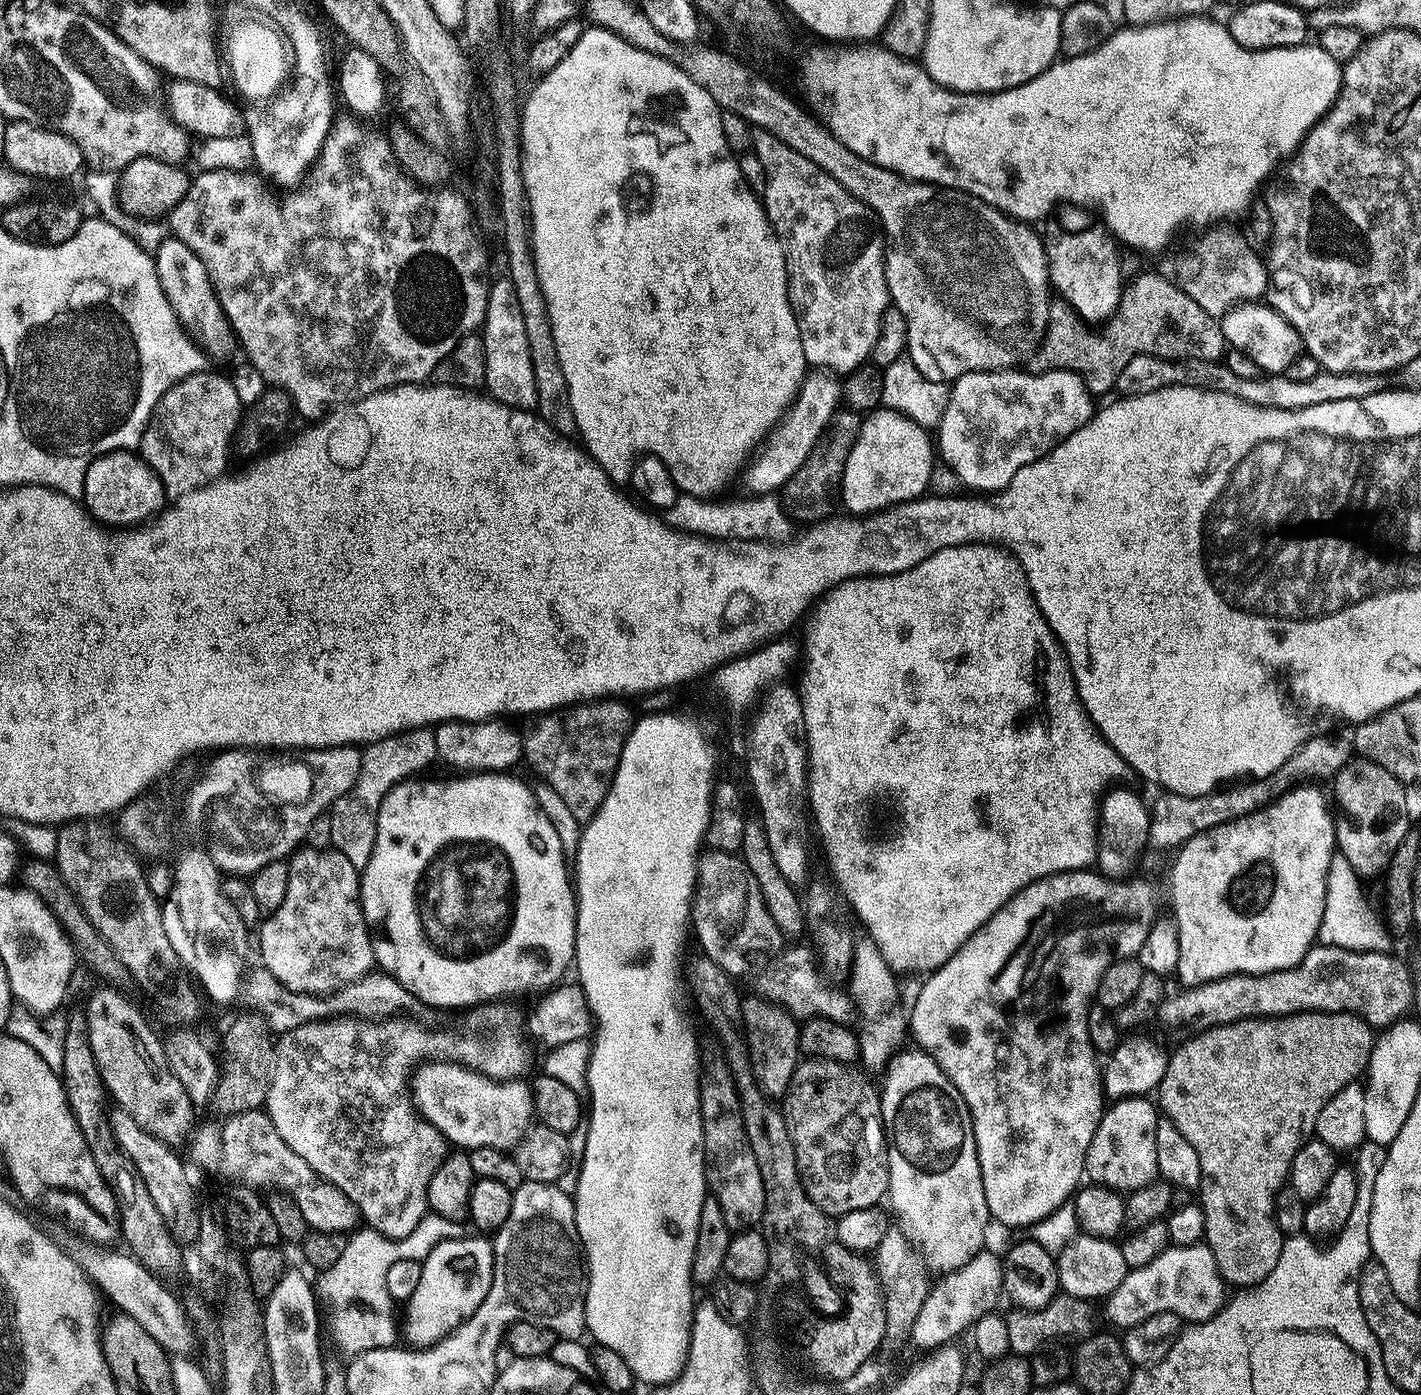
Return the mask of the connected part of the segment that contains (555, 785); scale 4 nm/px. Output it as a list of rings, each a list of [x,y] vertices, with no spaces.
[[[601,698],[563,708],[553,708],[550,712],[541,712],[528,729],[523,729],[525,761],[532,763],[532,768],[552,787],[552,792],[564,803],[564,808],[580,822],[587,822],[601,811],[608,800],[608,791],[616,777],[616,767],[624,749],[624,739],[632,730],[634,715],[620,698]]]

